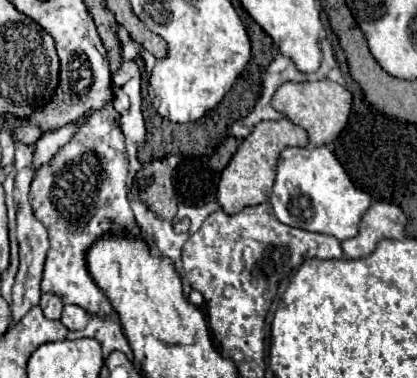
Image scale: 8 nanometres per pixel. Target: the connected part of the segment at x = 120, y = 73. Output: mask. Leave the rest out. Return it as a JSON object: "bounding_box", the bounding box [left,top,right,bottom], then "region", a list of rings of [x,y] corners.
{"bounding_box":[112,60,140,84],"region":[[[135,60],[125,61],[123,66],[112,74],[114,83],[125,84],[128,80],[140,73],[140,68]]]}

